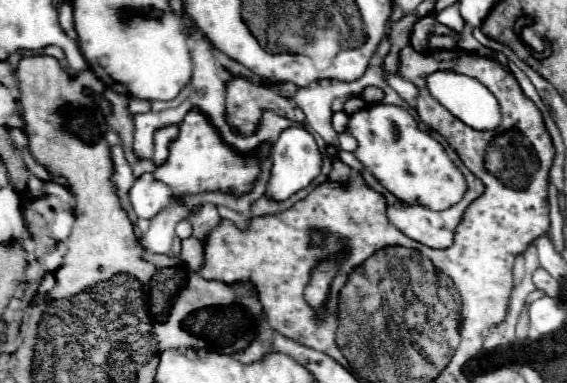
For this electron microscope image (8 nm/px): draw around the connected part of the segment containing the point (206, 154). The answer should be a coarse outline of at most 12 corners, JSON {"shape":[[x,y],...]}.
{"shape":[[190,111],[154,171],[174,195],[250,191],[258,157]]}

